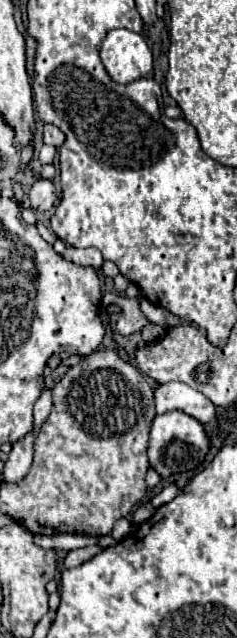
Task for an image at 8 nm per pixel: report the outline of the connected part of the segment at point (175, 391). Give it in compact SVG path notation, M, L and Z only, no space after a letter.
M165 383L155 387L155 403L157 403L157 413L179 409L201 423L209 423L217 415L215 405L203 393L195 391L185 383Z

